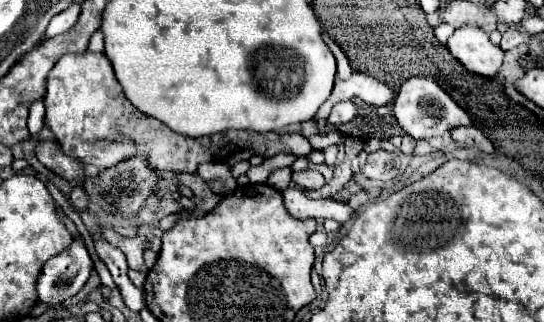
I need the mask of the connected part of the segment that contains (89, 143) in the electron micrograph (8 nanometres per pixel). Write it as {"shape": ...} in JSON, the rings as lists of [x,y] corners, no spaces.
{"shape":[[[83,52],[83,54],[65,54],[51,74],[47,76],[47,92],[45,92],[45,124],[51,128],[55,134],[57,142],[61,144],[61,150],[77,158],[83,164],[93,164],[97,168],[109,168],[115,166],[117,162],[123,162],[125,158],[131,158],[133,154],[145,154],[149,156],[149,166],[161,172],[195,172],[199,164],[203,162],[223,162],[231,158],[237,150],[243,148],[243,142],[237,140],[239,132],[223,132],[223,134],[213,134],[205,138],[187,138],[171,128],[167,128],[163,122],[145,116],[139,112],[123,94],[123,88],[119,86],[113,66],[105,54],[93,54],[93,52]]]}

